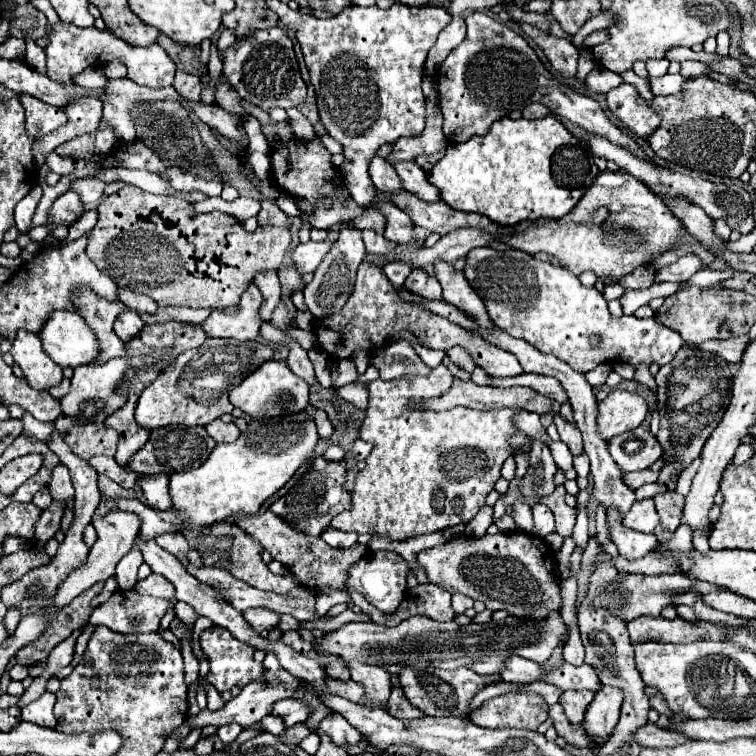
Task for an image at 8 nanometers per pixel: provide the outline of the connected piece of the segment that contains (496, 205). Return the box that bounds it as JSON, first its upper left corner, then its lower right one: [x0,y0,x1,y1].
[428,114,598,226]

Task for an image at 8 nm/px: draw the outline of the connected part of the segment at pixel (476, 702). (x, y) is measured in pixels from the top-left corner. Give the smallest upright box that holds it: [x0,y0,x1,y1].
[468,682,520,716]

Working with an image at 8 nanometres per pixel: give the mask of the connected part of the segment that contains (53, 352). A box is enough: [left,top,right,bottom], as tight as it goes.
[38,312,100,368]

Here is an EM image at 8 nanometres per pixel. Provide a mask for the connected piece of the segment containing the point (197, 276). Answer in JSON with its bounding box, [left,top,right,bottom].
[86,184,292,308]

